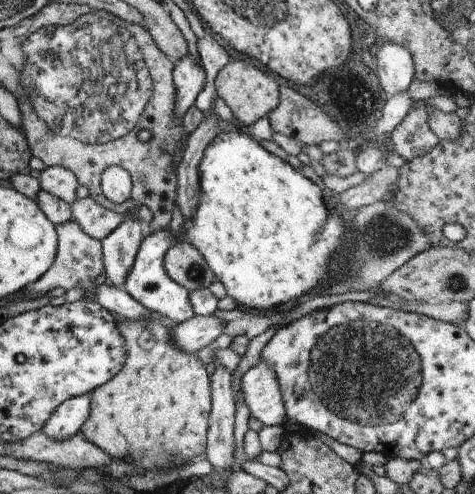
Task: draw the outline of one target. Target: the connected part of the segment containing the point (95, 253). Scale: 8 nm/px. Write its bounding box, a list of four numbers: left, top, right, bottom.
[22,219,103,299]

